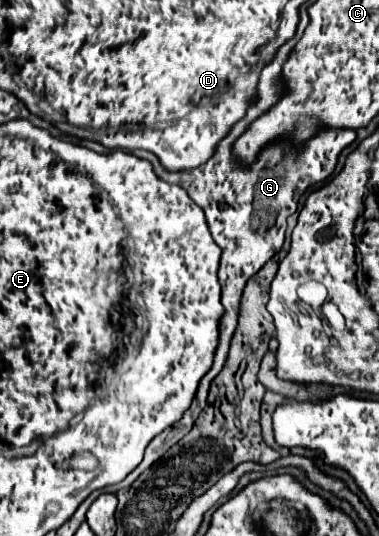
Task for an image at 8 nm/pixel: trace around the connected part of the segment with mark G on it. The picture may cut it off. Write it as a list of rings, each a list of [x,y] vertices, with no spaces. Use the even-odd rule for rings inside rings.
[[[288,40],[278,50],[274,60],[262,70],[260,82],[258,82],[258,96],[260,96],[258,104],[252,106],[248,110],[248,114],[240,122],[234,124],[234,128],[228,132],[228,136],[218,144],[216,154],[200,168],[192,168],[192,170],[184,170],[184,172],[166,172],[160,166],[158,158],[154,158],[154,154],[144,152],[144,150],[134,150],[134,154],[138,158],[148,160],[154,166],[154,172],[158,178],[162,178],[164,182],[174,182],[174,184],[184,186],[188,196],[204,210],[210,234],[212,234],[214,242],[222,248],[218,280],[222,286],[222,306],[226,308],[226,312],[222,314],[222,320],[218,324],[220,326],[218,352],[214,354],[212,370],[210,370],[210,374],[206,374],[200,380],[198,396],[194,396],[194,404],[190,404],[190,408],[184,412],[184,418],[178,424],[174,424],[174,428],[168,428],[166,432],[162,432],[150,440],[150,444],[146,446],[146,452],[144,452],[144,460],[120,482],[120,488],[130,486],[146,468],[150,468],[154,462],[158,462],[182,436],[186,436],[190,432],[194,420],[206,406],[206,394],[208,394],[210,380],[224,366],[224,360],[228,354],[228,344],[230,344],[230,338],[236,328],[238,302],[240,302],[246,280],[252,274],[256,274],[282,248],[286,218],[296,212],[300,196],[312,184],[326,180],[334,172],[338,154],[342,152],[342,148],[346,148],[356,138],[356,132],[350,128],[322,128],[322,132],[318,132],[318,136],[314,136],[314,140],[310,140],[310,144],[306,144],[306,148],[302,148],[302,156],[294,156],[294,152],[290,152],[290,148],[286,148],[286,144],[274,144],[274,148],[266,148],[266,152],[262,152],[262,156],[258,156],[258,164],[254,164],[254,168],[234,168],[234,164],[230,164],[230,144],[234,144],[234,140],[238,140],[238,136],[242,136],[242,132],[246,132],[246,124],[250,124],[250,120],[256,120],[258,116],[262,116],[262,112],[266,112],[266,108],[270,108],[270,104],[274,104],[274,100],[278,100],[278,88],[274,88],[274,80],[278,80],[278,72],[282,72],[282,64],[286,62],[286,56],[290,56],[290,48],[294,48],[296,42],[298,40]]]

